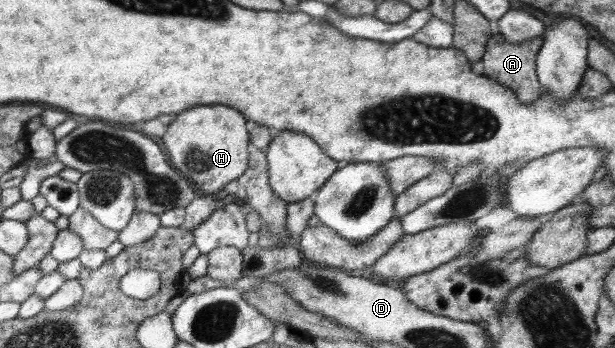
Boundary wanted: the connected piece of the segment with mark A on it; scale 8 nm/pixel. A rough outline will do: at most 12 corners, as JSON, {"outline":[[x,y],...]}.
{"outline":[[491,35],[481,58],[485,76],[525,104],[542,87],[535,58],[543,36],[513,44]]}

